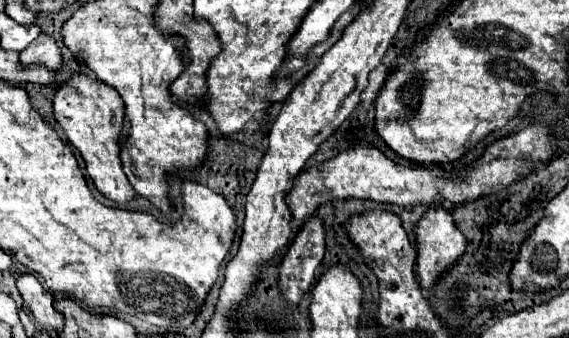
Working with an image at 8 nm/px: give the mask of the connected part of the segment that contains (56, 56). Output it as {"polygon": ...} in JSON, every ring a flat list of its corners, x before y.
{"polygon":[[40,34,22,54,20,54,22,64,34,64,34,62,44,62,44,66,50,66,52,70,62,68,62,52,56,40,50,34]]}

